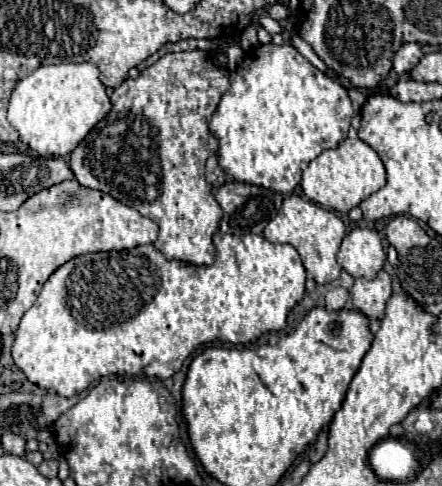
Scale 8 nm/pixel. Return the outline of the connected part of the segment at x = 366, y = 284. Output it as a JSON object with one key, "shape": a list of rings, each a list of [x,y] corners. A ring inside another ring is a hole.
{"shape":[[[380,270],[374,280],[356,278],[354,286],[350,288],[350,296],[356,310],[360,310],[368,318],[382,320],[386,302],[392,296],[392,280],[386,270]]]}

